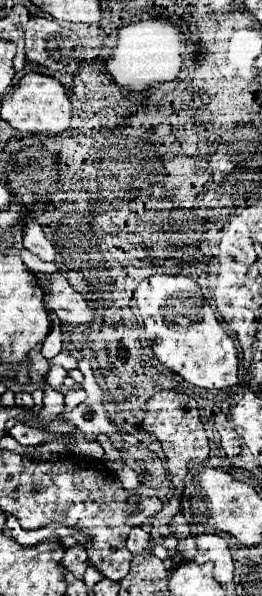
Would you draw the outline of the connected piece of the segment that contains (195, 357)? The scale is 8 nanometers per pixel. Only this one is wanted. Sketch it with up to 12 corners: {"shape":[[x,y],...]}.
{"shape":[[190,276],[134,292],[146,340],[186,382],[238,382],[238,350]]}

